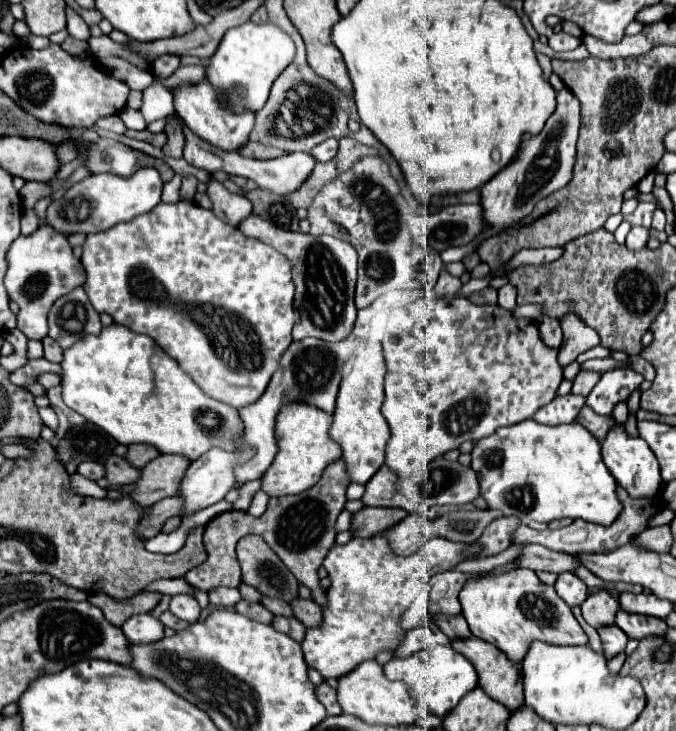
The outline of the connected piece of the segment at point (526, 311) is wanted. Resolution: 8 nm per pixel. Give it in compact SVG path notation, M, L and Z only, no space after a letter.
M527 304L523 306L517 306L514 311L514 315L519 317L524 317L529 320L536 320L543 316L542 306L538 304Z

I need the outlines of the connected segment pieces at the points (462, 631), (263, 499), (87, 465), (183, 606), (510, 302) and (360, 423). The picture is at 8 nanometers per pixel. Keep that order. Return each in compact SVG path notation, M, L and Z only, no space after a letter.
M434 615L434 623L436 625L442 625L442 631L450 637L450 639L456 639L456 637L470 637L470 629L468 629L468 623L462 615Z
M258 491L256 497L254 497L254 501L252 501L252 505L250 505L250 509L248 509L248 513L254 515L254 517L260 517L266 511L266 507L268 507L268 499L270 497L266 497L266 493Z
M84 461L78 465L78 473L92 479L92 481L98 481L104 477L104 465L102 463L96 463L96 461Z
M174 595L170 601L170 611L178 617L184 619L188 623L196 623L200 619L200 605L194 599L194 595Z
M504 285L498 289L498 305L508 311L516 307L516 293L514 293L512 285Z
M368 345L354 357L354 365L348 375L342 377L334 421L330 427L330 439L342 447L342 459L352 483L366 485L372 475L384 465L384 447L390 439L390 429L380 413L384 401L384 375L386 365L380 345Z

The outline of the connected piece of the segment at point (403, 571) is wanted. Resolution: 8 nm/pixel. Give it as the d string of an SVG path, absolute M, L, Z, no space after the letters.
M380 535L370 539L354 537L346 545L334 545L324 567L332 585L328 589L328 605L324 607L324 621L318 629L308 629L302 641L302 653L310 667L314 667L324 681L340 679L354 671L358 663L374 659L376 653L390 649L394 651L404 637L400 617L426 587L430 578L452 569L464 560L466 545L446 541L442 537L428 539L424 549L408 557L398 557L390 551L388 541Z

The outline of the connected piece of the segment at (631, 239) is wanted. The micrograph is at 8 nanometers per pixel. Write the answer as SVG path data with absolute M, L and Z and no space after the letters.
M632 229L630 233L628 233L628 237L626 237L626 247L628 249L632 249L632 251L636 251L636 249L644 249L646 247L646 231L642 231L642 229Z

